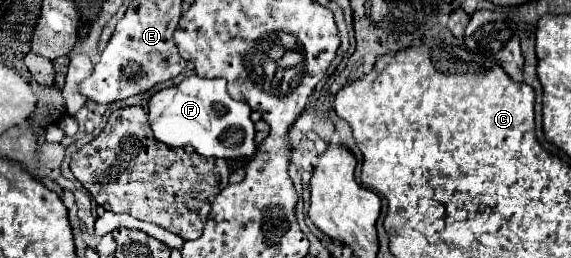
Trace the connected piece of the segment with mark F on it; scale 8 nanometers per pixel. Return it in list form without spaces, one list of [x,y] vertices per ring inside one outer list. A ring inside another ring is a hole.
[[[198,75],[186,77],[176,87],[158,91],[148,103],[148,117],[154,137],[168,147],[194,149],[202,157],[252,157],[256,145],[250,113],[252,109],[246,101],[236,101],[228,95],[226,79],[204,79]]]

